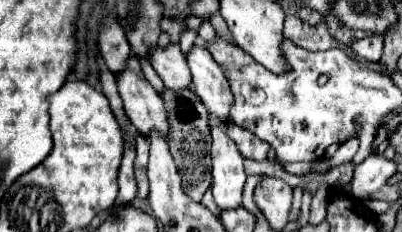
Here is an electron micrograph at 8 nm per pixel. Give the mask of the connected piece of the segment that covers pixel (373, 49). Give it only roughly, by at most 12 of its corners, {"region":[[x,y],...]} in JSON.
{"region":[[366,36],[352,44],[356,60],[378,62],[382,36]]}

